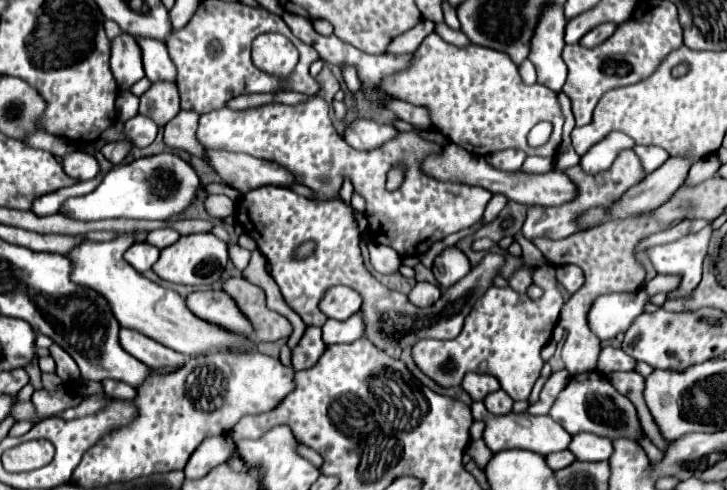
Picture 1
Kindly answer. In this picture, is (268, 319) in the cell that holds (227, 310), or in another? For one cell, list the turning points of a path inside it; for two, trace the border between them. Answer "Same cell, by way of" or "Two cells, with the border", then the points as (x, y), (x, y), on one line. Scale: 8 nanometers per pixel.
Two cells, with the border (223, 290), (232, 297), (232, 300), (235, 300), (240, 312), (243, 312), (244, 316), (251, 320), (253, 329), (255, 329), (254, 338)

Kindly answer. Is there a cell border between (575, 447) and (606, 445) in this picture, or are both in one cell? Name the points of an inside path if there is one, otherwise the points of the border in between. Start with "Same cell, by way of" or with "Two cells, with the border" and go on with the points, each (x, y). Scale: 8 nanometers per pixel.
Same cell, by way of (591, 450)

